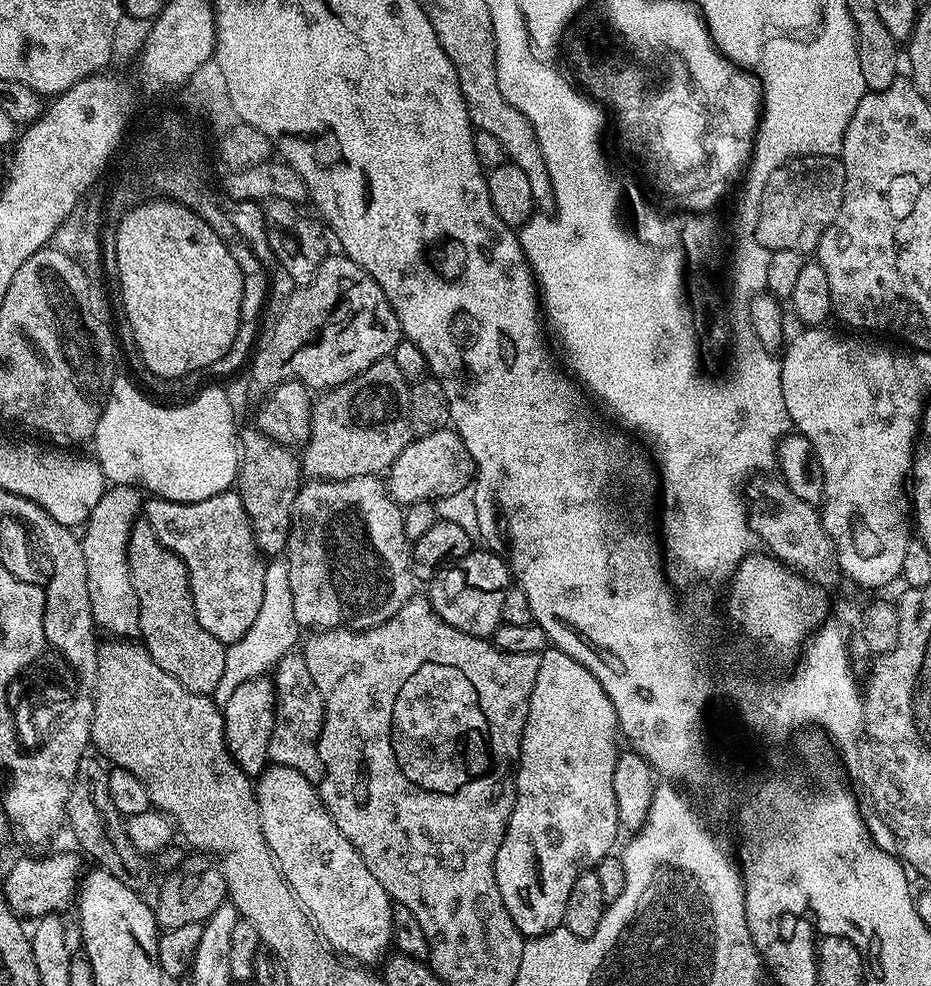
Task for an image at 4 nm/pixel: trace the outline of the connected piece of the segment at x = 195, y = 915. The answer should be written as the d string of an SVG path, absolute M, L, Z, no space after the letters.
M188 854L184 861L169 874L161 879L154 897L154 913L156 916L156 926L160 930L175 930L177 926L190 926L191 924L203 924L218 910L218 906L225 903L226 893L224 890L224 876L220 873L219 863L207 854Z

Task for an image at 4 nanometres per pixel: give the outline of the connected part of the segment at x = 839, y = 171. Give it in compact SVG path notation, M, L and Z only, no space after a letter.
M797 156L783 164L766 182L766 190L762 190L762 202L758 206L758 222L756 223L756 240L769 252L778 250L798 250L805 254L815 253L822 234L838 218L838 210L842 206L842 194L846 186L846 170L843 160L834 156Z

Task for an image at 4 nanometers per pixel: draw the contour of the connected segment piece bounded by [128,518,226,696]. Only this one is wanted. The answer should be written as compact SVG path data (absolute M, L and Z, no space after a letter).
M140 518L133 524L128 539L128 561L134 594L138 594L139 639L145 650L162 670L166 670L166 674L178 678L186 690L199 696L212 696L226 666L226 645L218 642L214 634L206 634L206 630L200 628L194 614L194 598L190 594L190 578L184 560L162 546L150 522Z

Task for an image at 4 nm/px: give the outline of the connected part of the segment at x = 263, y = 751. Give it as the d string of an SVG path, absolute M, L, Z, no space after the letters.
M271 679L247 680L226 698L224 713L224 741L234 762L249 778L259 777L269 763L268 747L276 717L276 686Z

